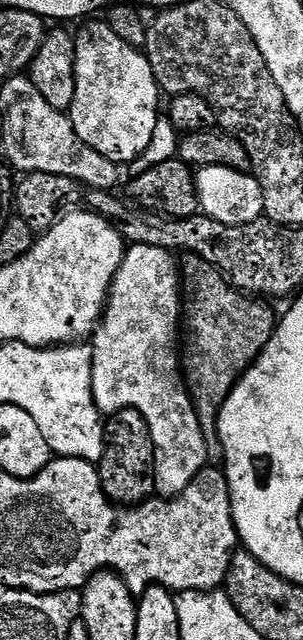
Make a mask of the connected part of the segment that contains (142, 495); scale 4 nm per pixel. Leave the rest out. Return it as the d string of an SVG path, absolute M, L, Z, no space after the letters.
M120 410L118 414L108 415L105 422L105 447L100 462L96 463L103 492L119 506L132 508L142 502L150 501L157 488L157 471L153 469L155 448L147 420L137 410Z

